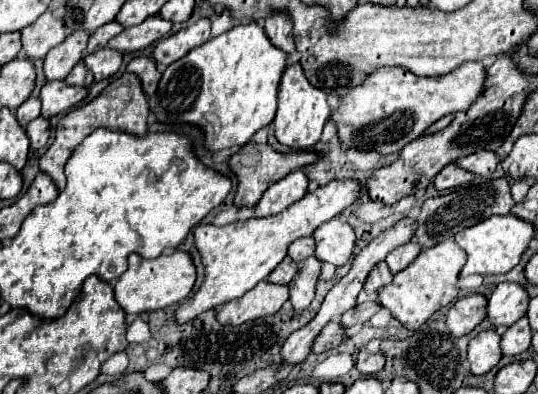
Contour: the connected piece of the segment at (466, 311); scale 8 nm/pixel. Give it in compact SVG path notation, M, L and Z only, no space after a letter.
M480 293L460 297L446 315L446 325L452 331L452 335L456 337L466 335L478 323L482 323L486 317L486 305L488 305L488 299L486 295L480 295Z

